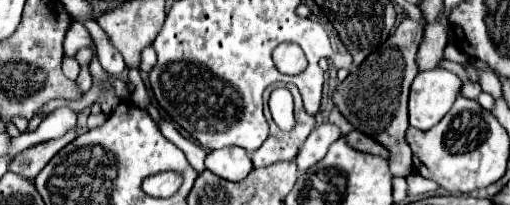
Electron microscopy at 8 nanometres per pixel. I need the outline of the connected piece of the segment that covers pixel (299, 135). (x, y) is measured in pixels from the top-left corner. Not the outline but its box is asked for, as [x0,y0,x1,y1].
[251,84,315,167]

